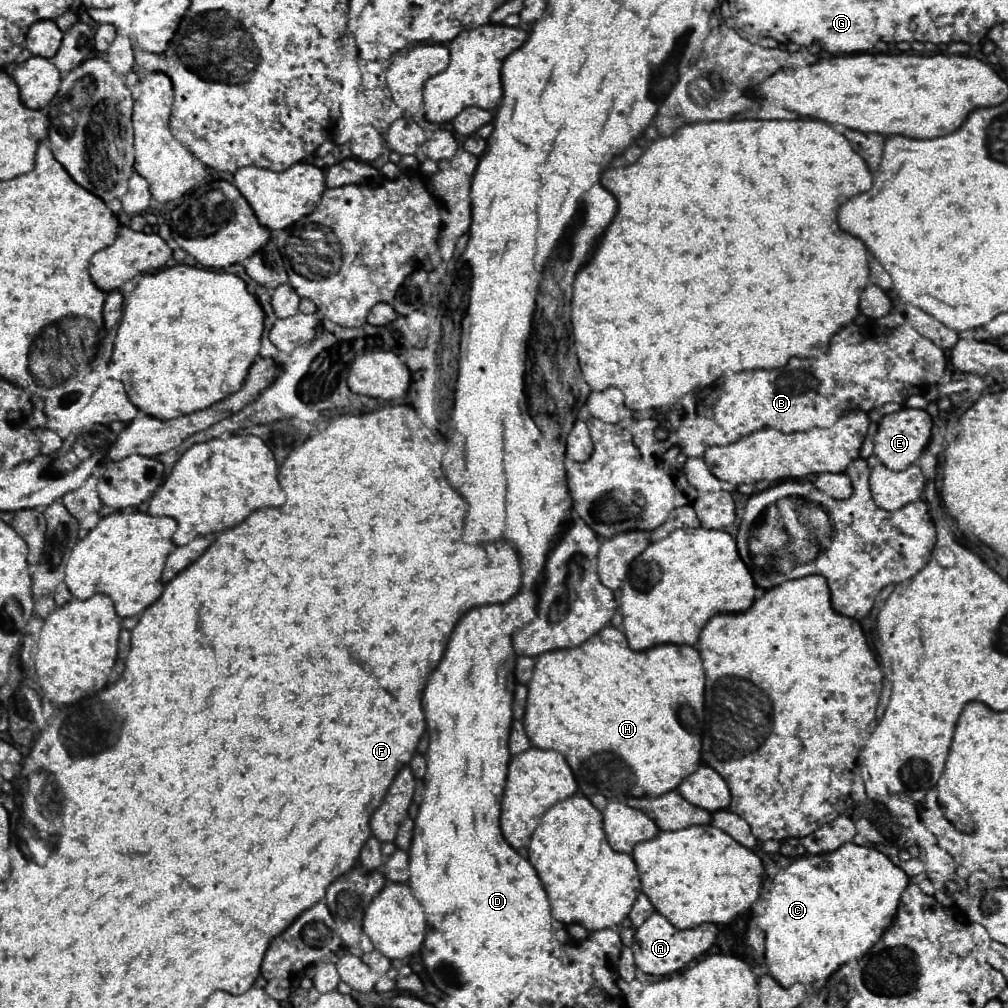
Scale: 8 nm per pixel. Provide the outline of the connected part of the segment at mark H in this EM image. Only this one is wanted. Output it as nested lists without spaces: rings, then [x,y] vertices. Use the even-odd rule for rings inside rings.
[[[606,625],[600,633],[596,633],[594,637],[590,637],[588,641],[584,641],[578,647],[570,647],[570,649],[556,649],[556,651],[548,651],[536,657],[534,673],[528,687],[527,703],[524,713],[524,731],[526,737],[540,749],[556,749],[558,753],[564,755],[564,759],[568,761],[574,779],[578,783],[578,789],[584,797],[590,797],[594,793],[604,795],[606,799],[614,799],[614,801],[622,801],[626,797],[638,797],[640,793],[644,795],[662,795],[670,789],[674,789],[680,779],[688,777],[688,773],[694,773],[694,769],[698,767],[698,751],[696,751],[696,739],[694,739],[694,717],[704,712],[704,691],[706,677],[704,677],[704,669],[702,669],[702,661],[700,655],[694,647],[690,645],[658,645],[646,651],[634,651],[622,643],[626,637],[612,625]],[[622,761],[630,767],[630,769],[622,769]]]

